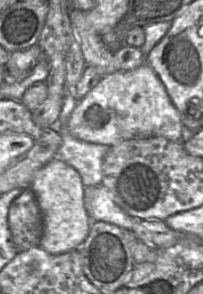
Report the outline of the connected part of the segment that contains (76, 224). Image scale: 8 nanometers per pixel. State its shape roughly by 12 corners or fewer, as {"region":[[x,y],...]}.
{"region":[[56,156],[29,188],[39,246],[79,249],[92,223],[79,173]]}

